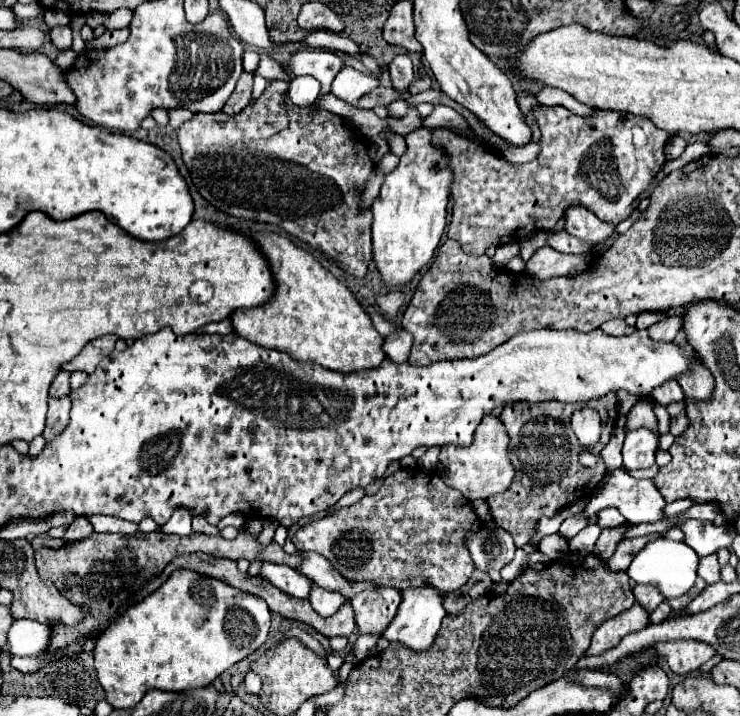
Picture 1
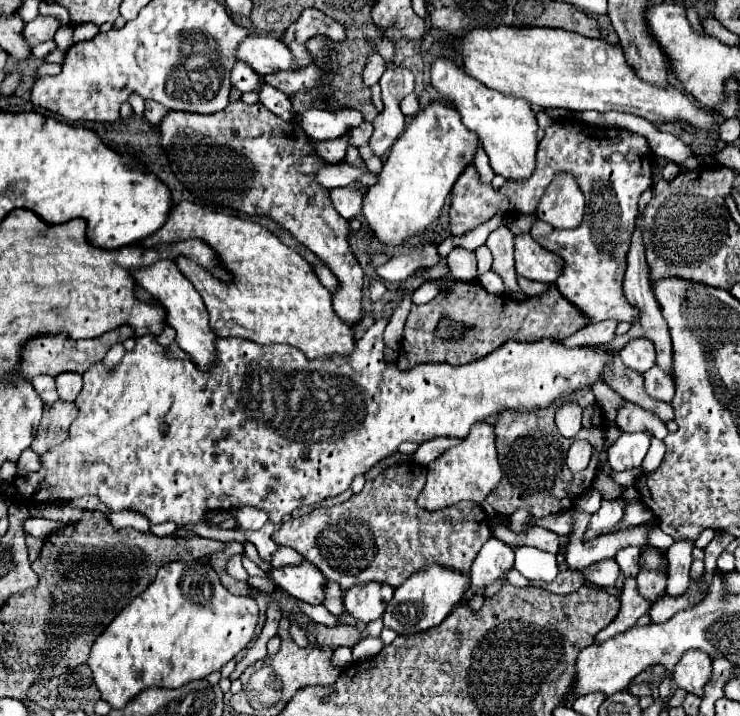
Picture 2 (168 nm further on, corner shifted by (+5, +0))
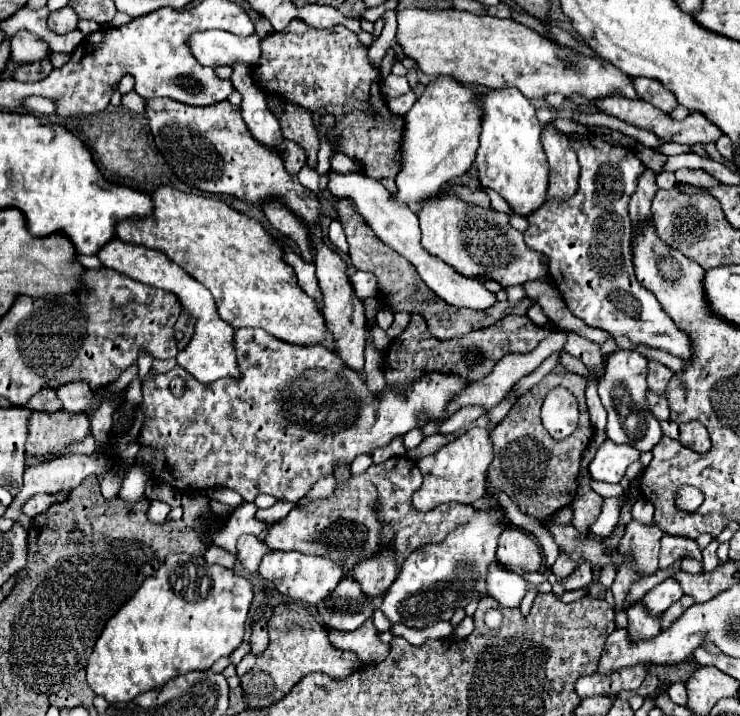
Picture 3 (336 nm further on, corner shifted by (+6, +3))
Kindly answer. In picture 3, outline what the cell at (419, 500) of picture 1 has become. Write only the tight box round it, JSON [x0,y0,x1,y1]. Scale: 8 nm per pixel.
[264,456,474,570]

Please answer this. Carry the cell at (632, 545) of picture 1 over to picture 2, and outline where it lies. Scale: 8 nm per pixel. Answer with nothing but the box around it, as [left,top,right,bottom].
[583,559,621,587]

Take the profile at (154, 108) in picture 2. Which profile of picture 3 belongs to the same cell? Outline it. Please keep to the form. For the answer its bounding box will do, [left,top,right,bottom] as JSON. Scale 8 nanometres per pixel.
[122,92,146,114]

